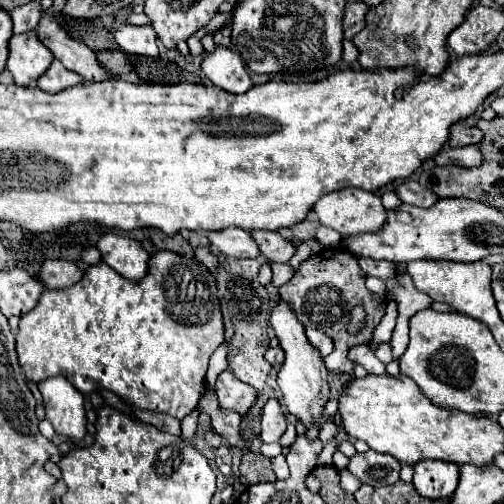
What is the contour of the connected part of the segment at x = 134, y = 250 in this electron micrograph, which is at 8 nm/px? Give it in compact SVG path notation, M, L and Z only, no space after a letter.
M107 231L97 241L97 249L101 253L101 261L127 279L135 281L147 273L149 253L135 239Z

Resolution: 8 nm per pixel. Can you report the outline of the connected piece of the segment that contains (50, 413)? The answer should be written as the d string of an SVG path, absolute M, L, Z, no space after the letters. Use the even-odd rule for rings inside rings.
M63 375L43 379L37 383L37 387L43 395L47 419L53 423L55 431L65 437L83 439L87 433L83 393L79 393Z

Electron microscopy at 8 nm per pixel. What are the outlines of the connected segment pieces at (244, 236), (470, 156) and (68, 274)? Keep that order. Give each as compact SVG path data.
M239 227L209 231L207 239L213 245L213 249L231 257L259 257L261 255L259 247L255 247L255 241L251 239L251 233Z
M479 145L447 149L447 151L437 153L433 159L437 165L461 165L461 167L479 167L483 163Z
M47 259L43 261L37 279L43 283L45 289L63 289L75 285L81 279L81 275L83 271L71 261Z

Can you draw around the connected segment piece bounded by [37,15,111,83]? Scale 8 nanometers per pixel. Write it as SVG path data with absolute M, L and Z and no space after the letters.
M43 15L43 21L37 27L37 35L39 35L39 41L51 49L55 59L59 59L69 71L79 73L85 81L97 83L97 81L111 79L111 73L99 65L95 53L85 43L71 39L57 25L53 17Z

